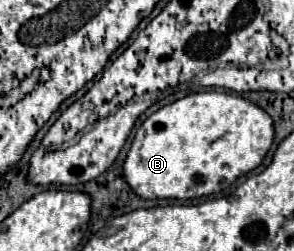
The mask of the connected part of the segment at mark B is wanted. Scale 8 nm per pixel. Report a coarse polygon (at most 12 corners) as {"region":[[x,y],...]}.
{"region":[[197,92],[137,130],[123,176],[189,200],[257,168],[273,118]]}

